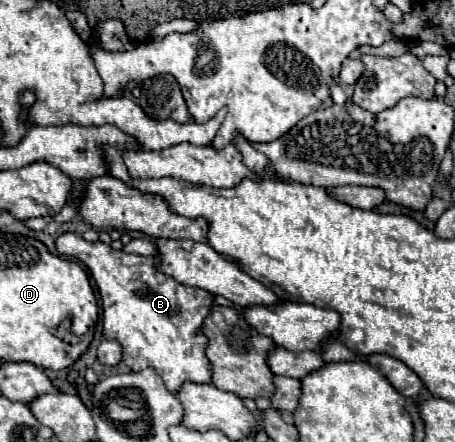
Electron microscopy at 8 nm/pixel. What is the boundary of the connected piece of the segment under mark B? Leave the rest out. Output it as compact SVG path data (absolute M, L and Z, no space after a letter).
M65 232L57 238L57 250L59 254L81 260L97 280L103 306L103 336L121 344L123 362L133 372L145 368L157 370L171 394L177 394L183 382L211 382L213 366L205 354L209 340L201 334L203 320L215 306L211 292L179 284L175 278L163 274L151 256L143 258L113 250L103 242L87 242L73 232Z

